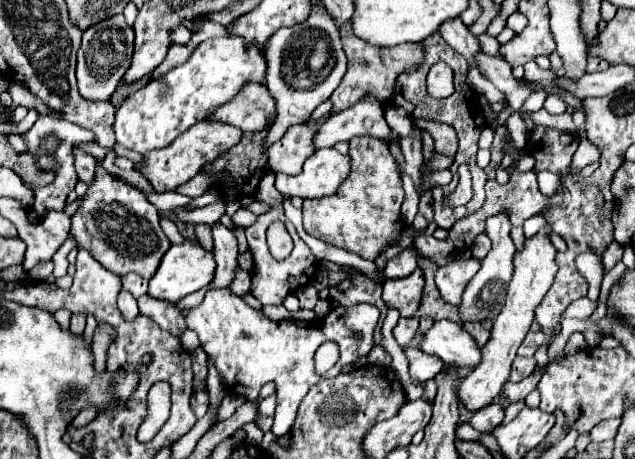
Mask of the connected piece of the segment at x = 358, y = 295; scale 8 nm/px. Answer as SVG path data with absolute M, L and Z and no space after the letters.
M366 275L348 277L330 289L330 299L334 305L352 305L352 303L372 303L380 309L380 321L374 329L374 341L382 341L382 321L386 317L386 305L382 303L382 287L368 279Z

